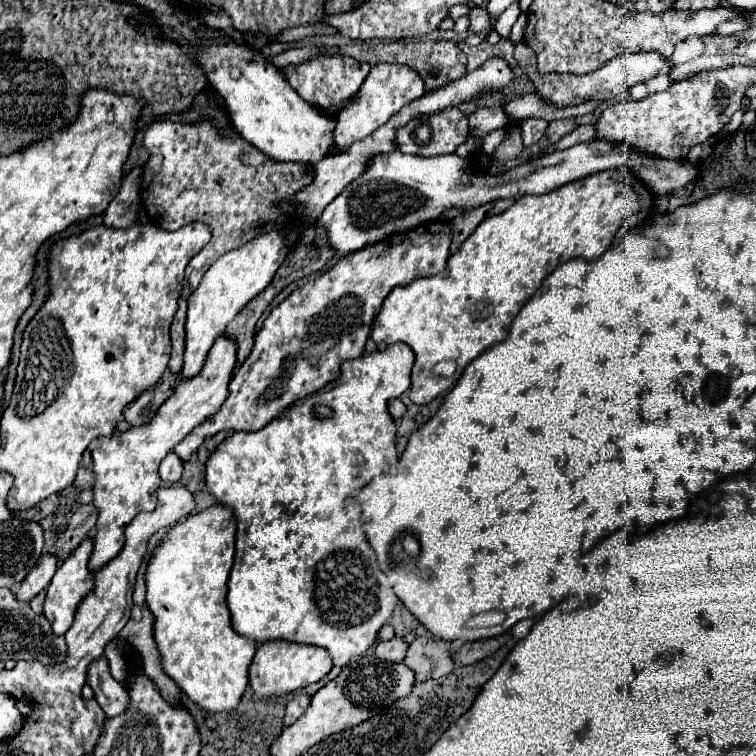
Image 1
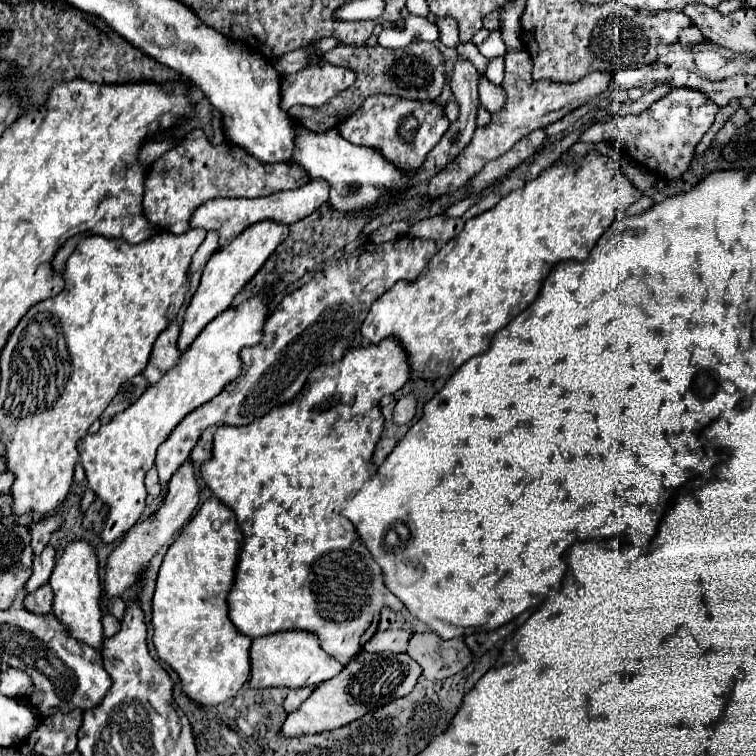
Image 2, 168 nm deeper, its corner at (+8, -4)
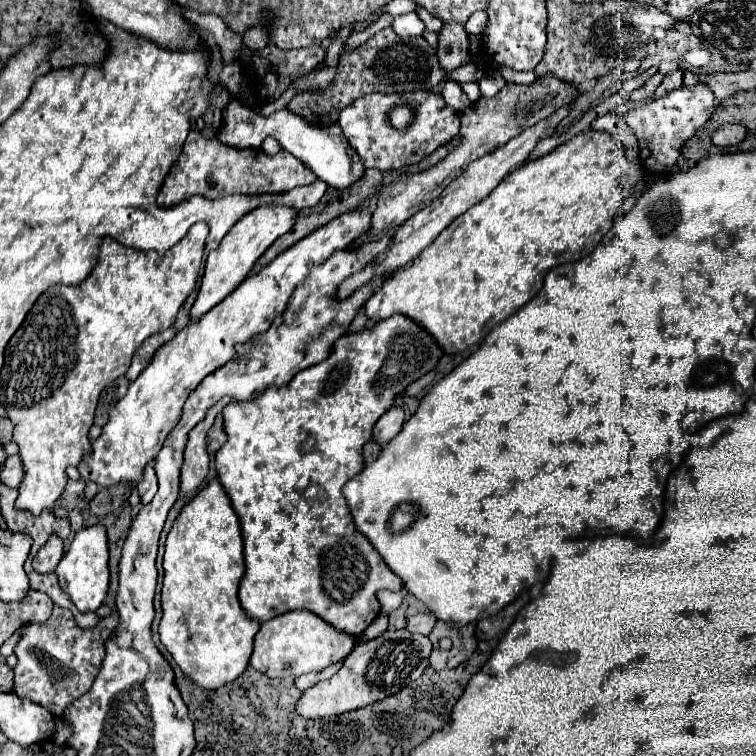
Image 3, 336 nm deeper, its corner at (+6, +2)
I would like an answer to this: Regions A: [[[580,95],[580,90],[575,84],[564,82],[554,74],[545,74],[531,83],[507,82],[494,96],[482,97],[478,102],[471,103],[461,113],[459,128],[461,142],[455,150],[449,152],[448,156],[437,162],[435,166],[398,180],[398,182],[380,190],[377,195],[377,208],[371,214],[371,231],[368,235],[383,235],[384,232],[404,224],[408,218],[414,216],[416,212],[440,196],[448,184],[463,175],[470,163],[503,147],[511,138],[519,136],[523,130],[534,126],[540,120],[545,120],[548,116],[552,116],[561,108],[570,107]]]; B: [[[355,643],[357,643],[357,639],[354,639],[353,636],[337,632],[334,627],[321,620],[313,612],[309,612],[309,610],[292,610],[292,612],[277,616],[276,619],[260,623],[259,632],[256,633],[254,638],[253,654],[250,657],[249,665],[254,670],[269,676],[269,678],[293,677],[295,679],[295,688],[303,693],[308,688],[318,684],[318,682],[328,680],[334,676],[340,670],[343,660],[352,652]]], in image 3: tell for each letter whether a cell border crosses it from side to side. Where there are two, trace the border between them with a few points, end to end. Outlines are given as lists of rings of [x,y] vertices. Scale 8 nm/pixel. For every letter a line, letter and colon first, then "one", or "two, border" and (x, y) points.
A: one
B: two, border (342, 661), (328, 665), (322, 670), (303, 673), (295, 679)

